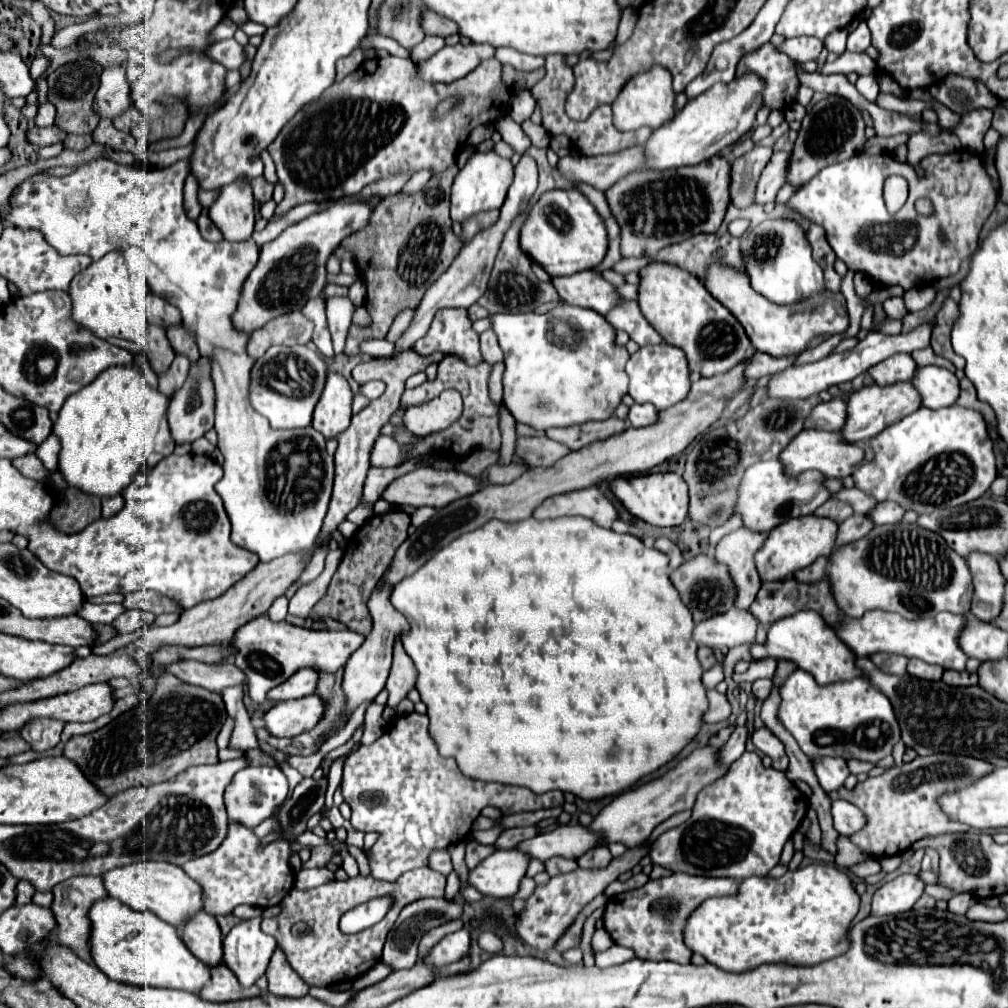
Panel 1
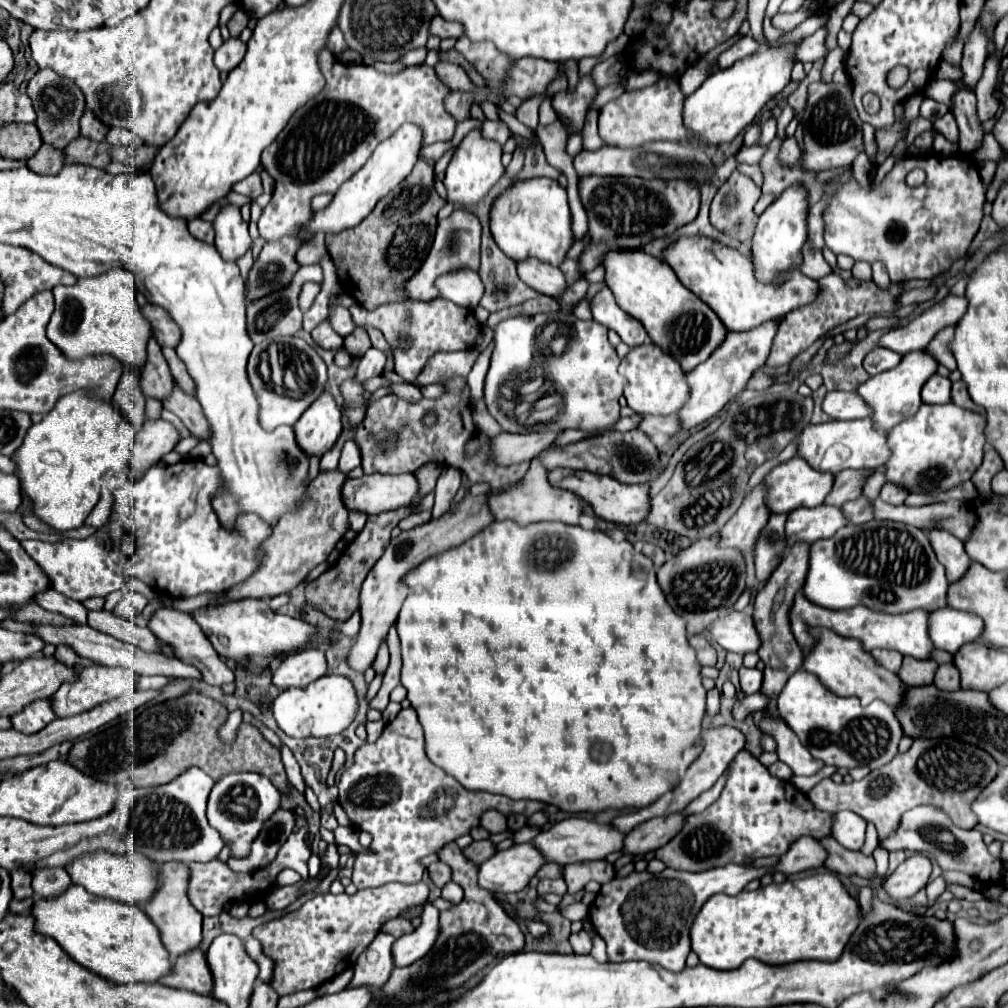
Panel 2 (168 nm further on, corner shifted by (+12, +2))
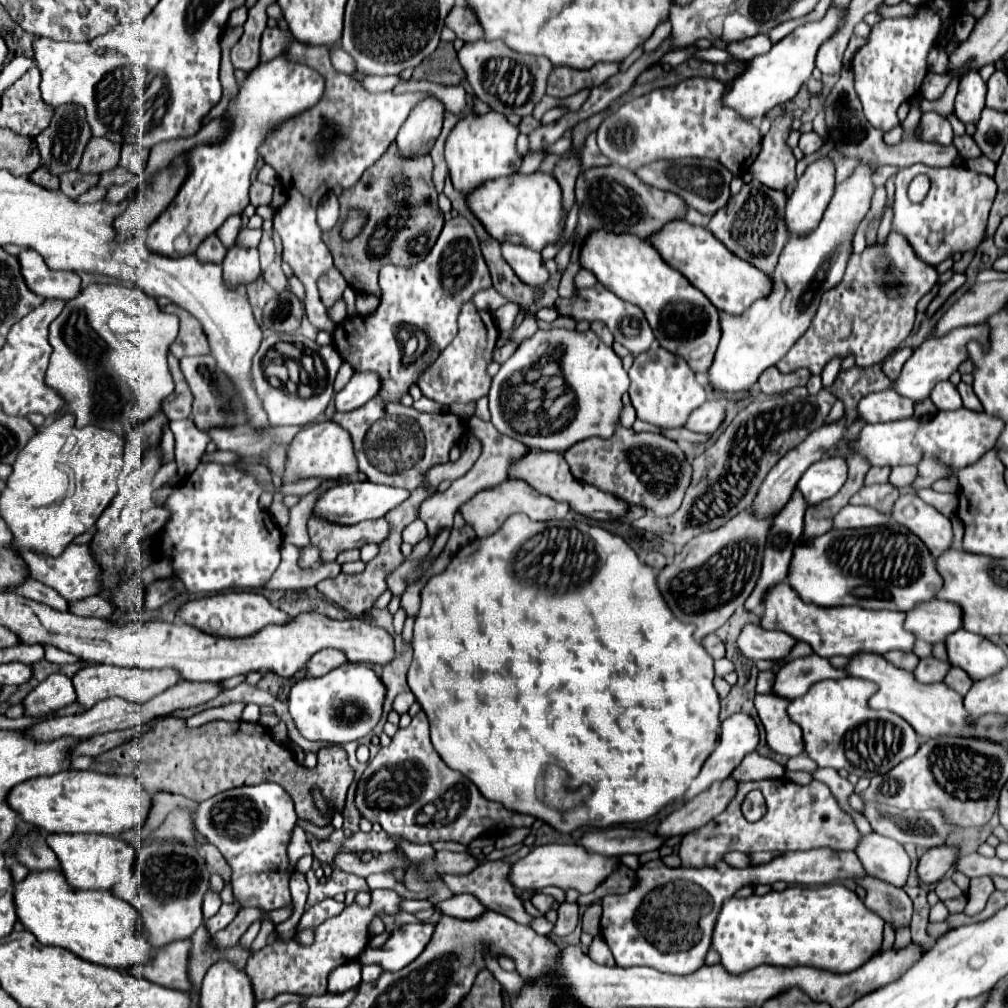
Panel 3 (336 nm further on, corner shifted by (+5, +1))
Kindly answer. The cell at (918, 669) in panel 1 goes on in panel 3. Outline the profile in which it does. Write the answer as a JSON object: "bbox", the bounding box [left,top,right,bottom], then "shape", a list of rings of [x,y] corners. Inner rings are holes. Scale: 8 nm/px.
{"bbox":[913,657,951,683],"shape":[[[927,657],[927,659],[919,661],[919,665],[913,671],[913,675],[921,683],[939,683],[939,681],[943,681],[943,677],[949,671],[949,667],[951,665],[945,663],[945,661],[939,661],[935,657]]]}

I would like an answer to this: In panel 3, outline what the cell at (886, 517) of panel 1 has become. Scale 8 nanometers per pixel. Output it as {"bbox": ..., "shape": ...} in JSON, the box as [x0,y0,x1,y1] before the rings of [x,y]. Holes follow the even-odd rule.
{"bbox":[911,457,951,493],"shape":[[[923,457],[921,463],[919,463],[919,475],[917,479],[911,483],[911,491],[917,493],[919,489],[925,489],[925,487],[931,487],[937,479],[941,477],[949,477],[951,471],[945,469],[943,465],[939,465],[935,459],[931,457]]]}

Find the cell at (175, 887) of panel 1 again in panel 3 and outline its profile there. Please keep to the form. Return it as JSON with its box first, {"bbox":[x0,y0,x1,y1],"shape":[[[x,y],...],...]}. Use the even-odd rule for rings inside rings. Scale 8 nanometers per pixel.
{"bbox":[47,835,135,891],"shape":[[[49,835],[47,845],[59,857],[61,871],[69,885],[73,885],[75,889],[111,891],[115,883],[131,875],[135,865],[135,849],[107,835]]]}

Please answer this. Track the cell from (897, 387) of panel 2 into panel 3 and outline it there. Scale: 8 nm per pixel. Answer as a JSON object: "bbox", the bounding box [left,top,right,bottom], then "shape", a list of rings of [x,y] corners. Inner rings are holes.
{"bbox":[891,323,989,403],"shape":[[[981,323],[981,325],[971,325],[971,327],[959,327],[959,329],[947,333],[947,335],[941,337],[941,339],[923,341],[923,343],[913,351],[913,355],[911,355],[909,361],[905,363],[901,375],[899,375],[897,381],[891,385],[891,389],[895,389],[901,397],[911,399],[913,403],[923,403],[925,399],[929,399],[931,389],[933,389],[939,381],[949,379],[949,375],[951,375],[953,371],[957,371],[959,363],[967,359],[967,343],[969,343],[971,339],[979,339],[981,343],[985,343],[985,341],[987,341],[987,333],[989,333],[989,327],[987,327],[985,323]]]}

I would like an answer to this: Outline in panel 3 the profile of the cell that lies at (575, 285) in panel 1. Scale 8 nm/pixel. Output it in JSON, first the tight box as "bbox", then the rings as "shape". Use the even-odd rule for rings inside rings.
{"bbox":[501,243,549,287],"shape":[[[503,243],[501,249],[505,261],[523,283],[531,287],[543,287],[549,281],[549,271],[545,267],[545,261],[541,259],[541,253],[511,243]]]}

